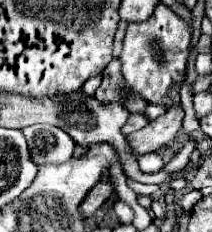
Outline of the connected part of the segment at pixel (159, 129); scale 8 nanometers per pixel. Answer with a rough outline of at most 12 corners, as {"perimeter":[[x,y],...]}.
{"perimeter":[[173,105],[145,129],[127,135],[135,155],[167,147],[185,113]]}

